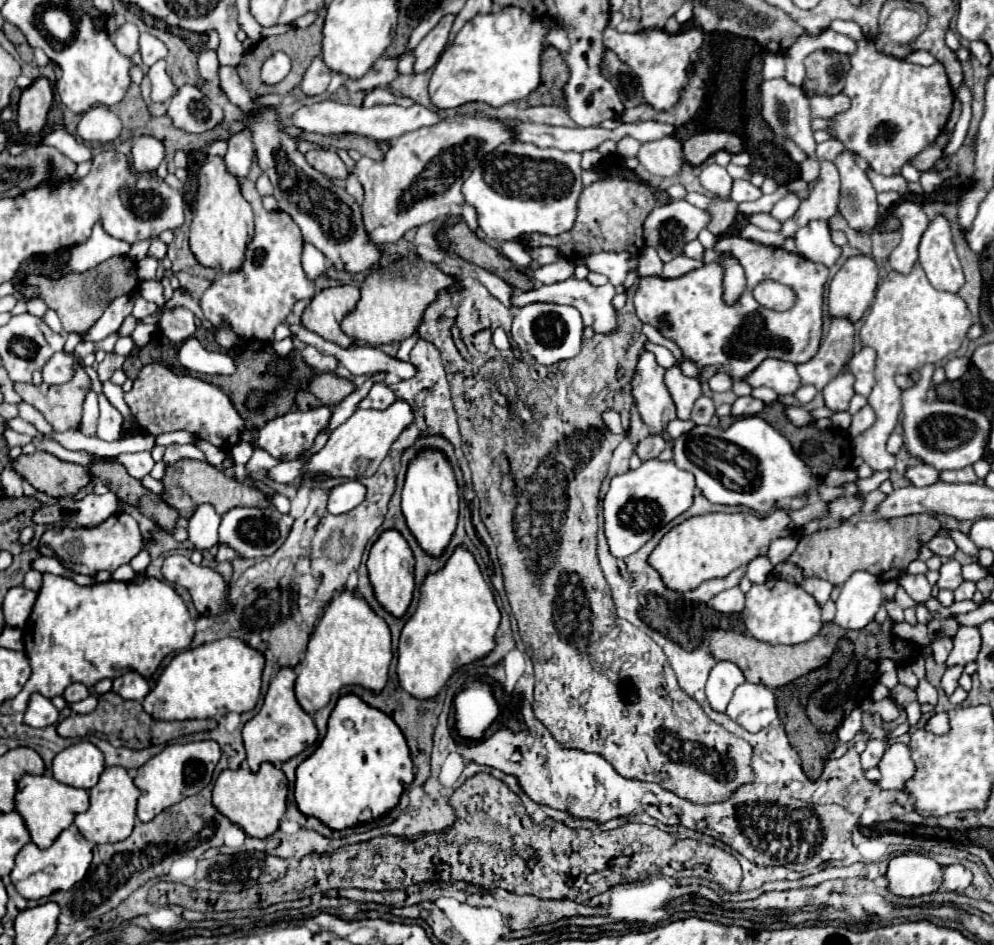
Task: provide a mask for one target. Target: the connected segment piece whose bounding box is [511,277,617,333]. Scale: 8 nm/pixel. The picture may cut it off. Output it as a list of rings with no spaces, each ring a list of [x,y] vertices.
[[[575,277],[561,281],[561,283],[553,283],[553,285],[543,285],[531,291],[517,291],[511,297],[513,307],[523,307],[529,303],[561,303],[561,305],[573,305],[575,309],[579,309],[579,313],[583,315],[583,323],[587,327],[593,327],[595,333],[611,333],[617,329],[617,311],[613,311],[611,299],[613,295],[607,295],[607,285],[601,287],[593,287],[587,285],[589,281],[579,281]]]

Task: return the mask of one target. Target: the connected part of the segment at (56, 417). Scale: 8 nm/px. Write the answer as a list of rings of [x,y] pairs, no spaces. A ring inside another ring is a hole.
[[[77,369],[71,381],[63,385],[15,383],[15,391],[25,403],[39,409],[55,431],[67,431],[81,423],[83,401],[91,391],[91,379],[85,369]]]

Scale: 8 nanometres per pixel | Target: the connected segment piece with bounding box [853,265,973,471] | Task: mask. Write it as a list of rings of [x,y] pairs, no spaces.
[[[919,265],[909,275],[891,271],[881,283],[875,295],[871,311],[864,317],[859,339],[863,345],[877,351],[875,387],[869,395],[869,405],[877,413],[877,421],[871,429],[853,439],[853,453],[863,457],[865,463],[875,471],[893,469],[895,455],[885,449],[889,433],[895,429],[901,415],[901,391],[895,385],[895,375],[909,375],[919,371],[927,363],[937,363],[953,355],[971,327],[973,317],[965,301],[957,293],[937,291],[925,277]]]

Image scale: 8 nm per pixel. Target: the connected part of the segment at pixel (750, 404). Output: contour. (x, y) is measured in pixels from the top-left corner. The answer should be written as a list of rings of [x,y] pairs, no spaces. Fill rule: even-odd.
[[[739,397],[739,399],[733,403],[731,413],[733,413],[735,417],[751,417],[751,415],[757,415],[763,407],[765,407],[763,401],[755,399],[755,397]]]

